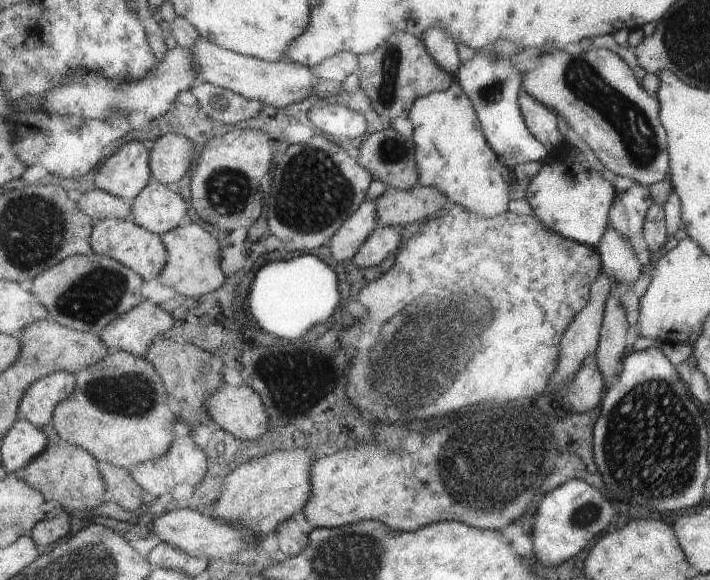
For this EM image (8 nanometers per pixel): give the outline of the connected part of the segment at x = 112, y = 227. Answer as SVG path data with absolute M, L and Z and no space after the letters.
M99 219L93 228L92 244L94 253L116 259L128 268L133 268L145 281L159 279L169 264L169 250L161 235L152 234L130 219Z

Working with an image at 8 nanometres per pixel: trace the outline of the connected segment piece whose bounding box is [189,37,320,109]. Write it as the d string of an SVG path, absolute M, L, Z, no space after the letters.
M200 37L189 52L193 56L195 70L199 74L200 81L231 90L249 100L259 100L264 105L274 108L285 109L285 106L290 107L295 102L314 96L313 88L320 80L310 67L300 63L294 61L263 62L259 58L232 52L204 37Z

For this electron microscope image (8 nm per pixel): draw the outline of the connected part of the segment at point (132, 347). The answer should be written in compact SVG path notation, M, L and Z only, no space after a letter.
M145 300L123 318L111 322L100 338L109 346L110 352L121 350L146 357L147 344L156 338L168 337L173 324L175 318L171 312Z

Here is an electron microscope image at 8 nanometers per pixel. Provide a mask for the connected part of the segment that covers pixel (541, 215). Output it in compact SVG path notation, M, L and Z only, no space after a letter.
M568 142L557 146L557 149L548 154L540 163L539 172L531 178L529 186L525 190L525 196L523 196L523 199L527 200L527 204L531 207L532 214L545 222L545 226L549 226L551 230L557 230L557 234L563 238L595 249L608 225L609 206L615 198L615 188L598 171L590 167L581 151Z

